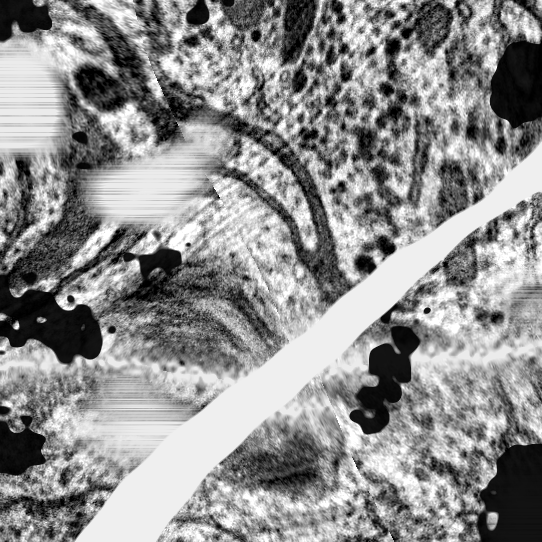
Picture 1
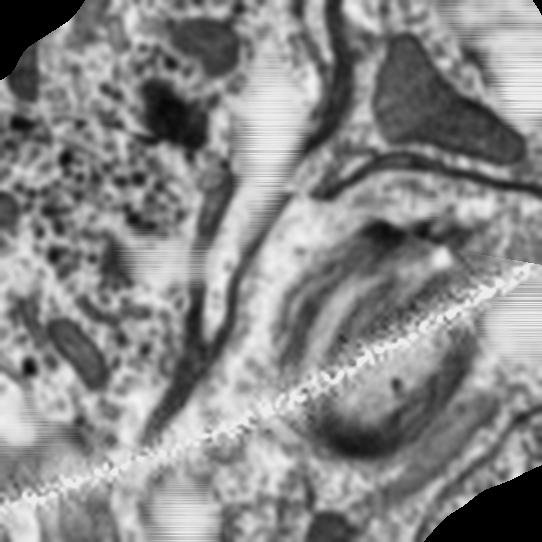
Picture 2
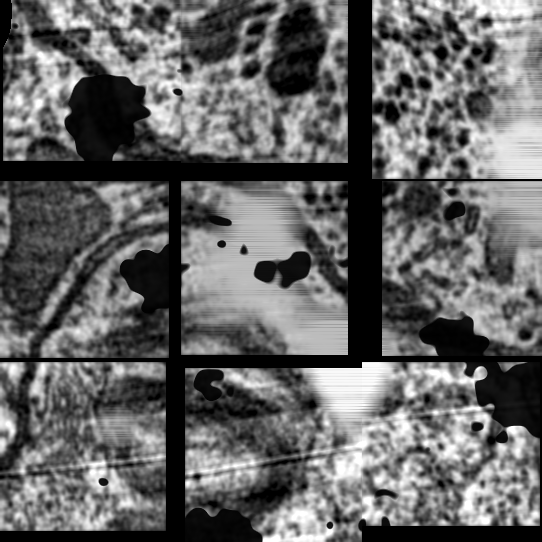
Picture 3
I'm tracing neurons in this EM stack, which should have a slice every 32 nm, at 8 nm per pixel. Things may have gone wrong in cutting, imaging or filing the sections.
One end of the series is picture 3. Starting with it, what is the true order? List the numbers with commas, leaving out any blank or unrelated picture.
3, 2, 1

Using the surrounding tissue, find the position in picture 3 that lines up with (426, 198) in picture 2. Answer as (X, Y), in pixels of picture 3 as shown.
(115, 291)

